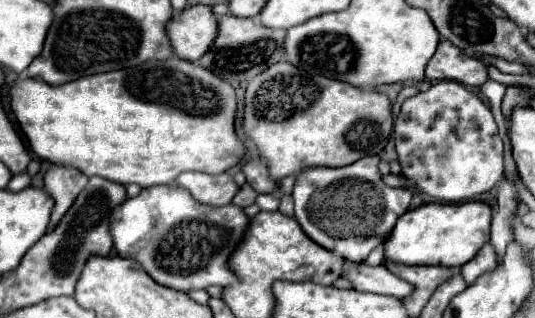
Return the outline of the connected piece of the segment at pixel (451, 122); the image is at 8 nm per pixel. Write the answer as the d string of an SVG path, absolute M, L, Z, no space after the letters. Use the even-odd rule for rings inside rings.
M441 80L433 84L427 92L419 92L407 98L401 106L399 116L393 126L395 150L399 156L401 170L405 178L413 180L417 188L437 202L465 202L477 194L489 192L495 184L499 184L503 174L503 142L497 132L497 124L489 106L465 90L461 84L451 80Z

